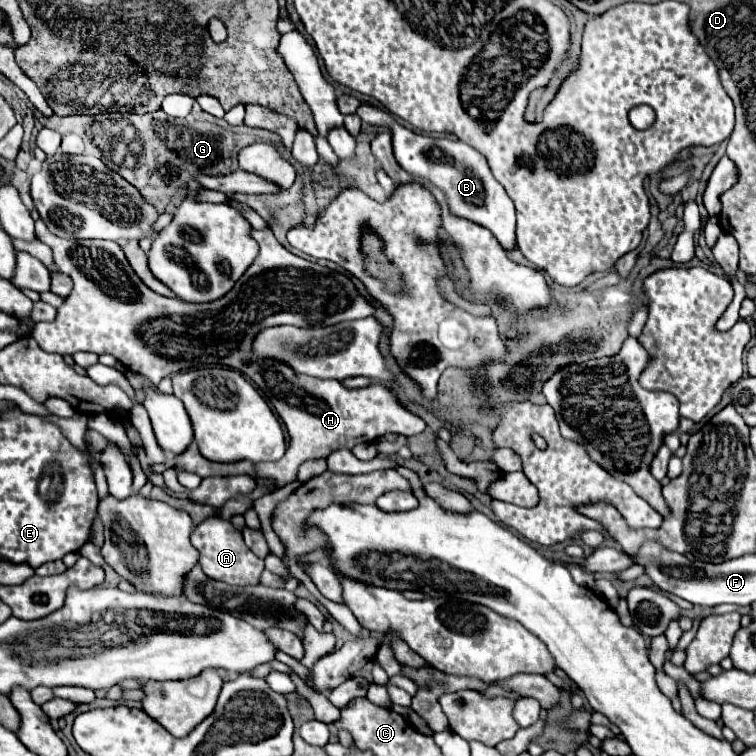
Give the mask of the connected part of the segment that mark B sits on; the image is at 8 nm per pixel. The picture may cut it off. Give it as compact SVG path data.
M362 103L358 109L358 115L362 121L370 125L386 125L392 131L392 147L394 147L394 157L398 165L408 171L414 179L420 177L434 187L438 187L446 195L448 209L464 217L468 221L474 221L488 231L500 241L500 245L506 251L516 249L516 215L514 215L514 203L504 191L504 187L494 179L490 173L490 167L486 163L486 157L478 153L474 147L458 141L458 139L432 139L420 133L414 133L406 127L402 127L388 111L372 107Z

